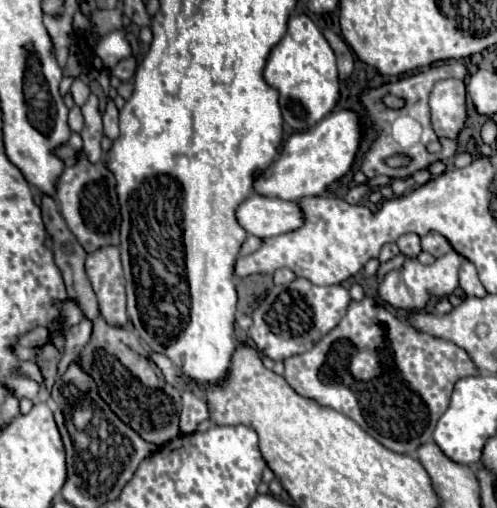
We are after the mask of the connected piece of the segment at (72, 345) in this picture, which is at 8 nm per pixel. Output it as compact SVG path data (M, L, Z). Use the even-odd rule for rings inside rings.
M83 319L77 329L69 329L65 335L65 347L63 347L63 357L57 365L57 373L63 375L67 371L67 367L73 363L73 357L77 357L77 353L83 349L83 345L89 341L91 337L91 321Z

